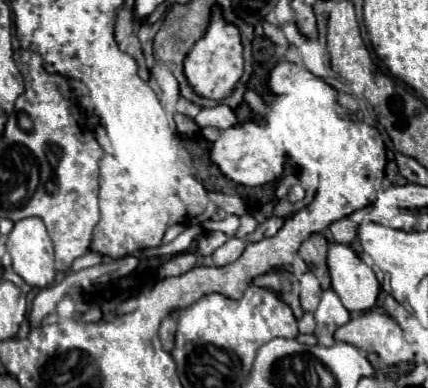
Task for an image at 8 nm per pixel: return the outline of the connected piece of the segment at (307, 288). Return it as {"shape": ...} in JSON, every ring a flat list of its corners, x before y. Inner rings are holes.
{"shape":[[305,273,301,279,301,307,303,311,307,313,313,313,321,301,321,287,319,287,319,281,313,273]]}

